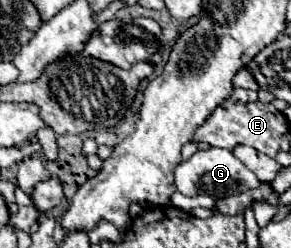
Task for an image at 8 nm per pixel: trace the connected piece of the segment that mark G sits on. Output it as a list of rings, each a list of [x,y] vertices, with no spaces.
[[[209,148],[209,150],[199,150],[197,154],[193,154],[189,160],[181,162],[175,168],[175,184],[177,184],[177,190],[185,196],[205,194],[219,200],[219,198],[227,198],[227,196],[257,188],[261,182],[229,150]]]

